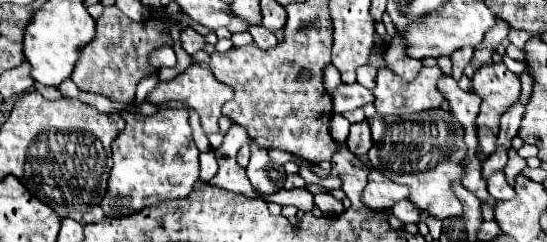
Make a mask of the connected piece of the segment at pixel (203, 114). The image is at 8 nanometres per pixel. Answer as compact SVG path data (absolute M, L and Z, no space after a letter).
M190 65L184 73L180 73L176 79L168 81L168 83L158 83L154 91L148 93L146 101L148 103L154 103L154 105L160 105L160 103L168 103L168 101L182 101L186 103L190 109L194 109L198 115L200 115L200 123L202 123L202 129L206 131L206 135L210 133L218 133L220 127L218 127L218 119L222 115L222 105L226 101L230 101L234 95L234 91L220 83L210 69L204 69L200 65Z

